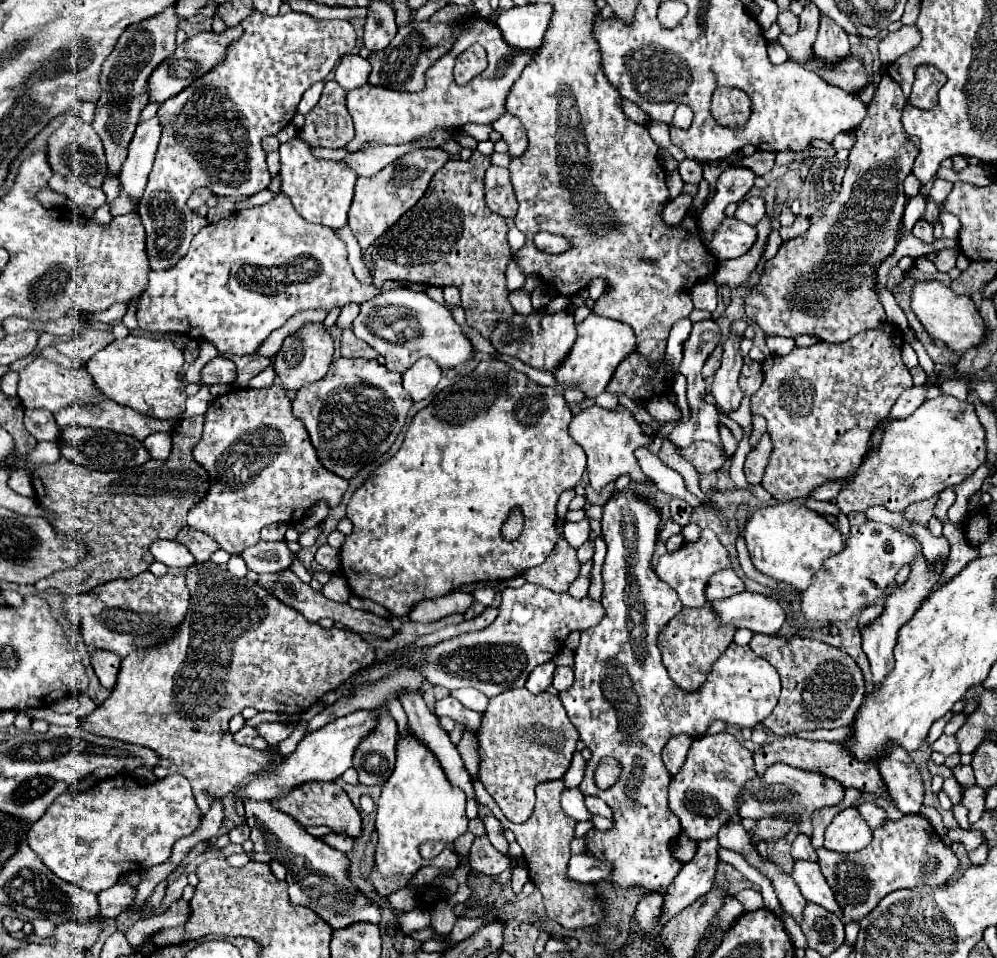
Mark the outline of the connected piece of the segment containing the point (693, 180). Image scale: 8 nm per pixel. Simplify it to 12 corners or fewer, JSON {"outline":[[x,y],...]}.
{"outline":[[692,159],[678,165],[678,173],[686,185],[702,181],[702,165]]}

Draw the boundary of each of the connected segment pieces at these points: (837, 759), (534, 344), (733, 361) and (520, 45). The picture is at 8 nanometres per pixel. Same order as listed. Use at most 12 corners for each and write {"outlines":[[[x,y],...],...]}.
{"outlines":[[[780,737],[754,751],[756,773],[774,763],[824,773],[892,801],[880,771],[840,743]],[[516,313],[490,343],[550,373],[574,341],[572,313]],[[728,333],[710,393],[728,415],[738,409],[742,333]],[[550,5],[512,7],[496,17],[516,51],[542,43]]]}

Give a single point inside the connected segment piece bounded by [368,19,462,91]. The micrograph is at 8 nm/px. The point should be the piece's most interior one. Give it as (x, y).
(402, 65)

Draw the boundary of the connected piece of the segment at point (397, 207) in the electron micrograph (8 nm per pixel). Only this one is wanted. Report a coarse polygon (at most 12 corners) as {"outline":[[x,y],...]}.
{"outline":[[418,149],[356,181],[348,227],[370,247],[450,155]]}

